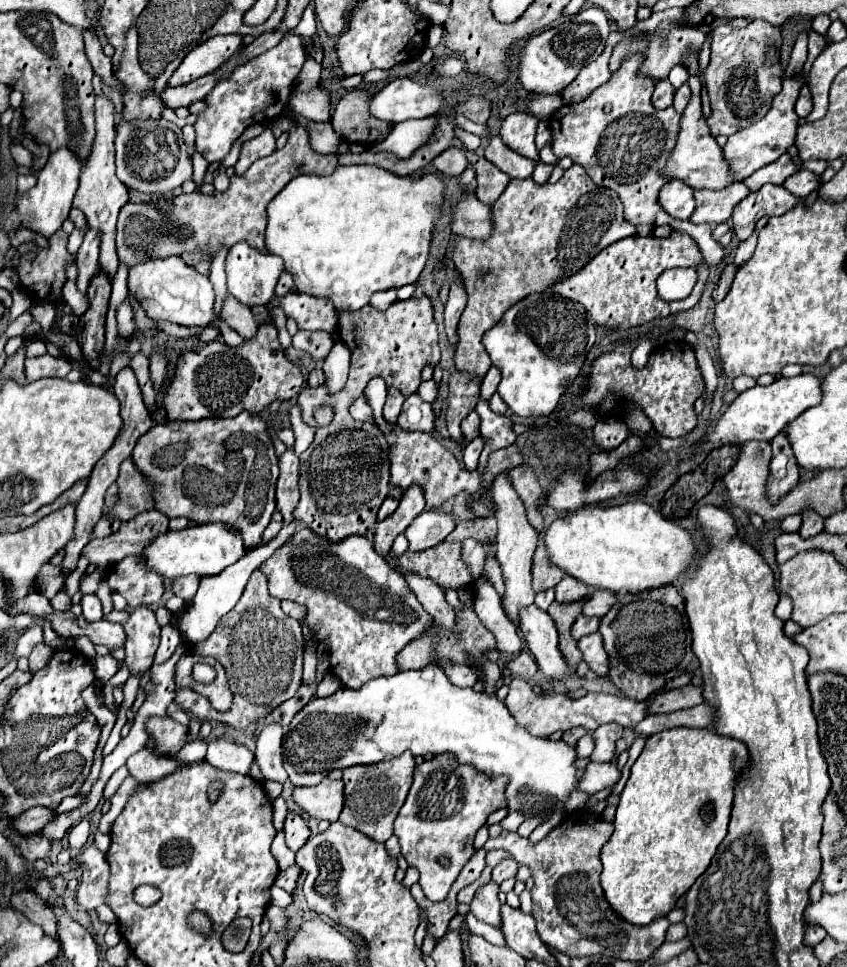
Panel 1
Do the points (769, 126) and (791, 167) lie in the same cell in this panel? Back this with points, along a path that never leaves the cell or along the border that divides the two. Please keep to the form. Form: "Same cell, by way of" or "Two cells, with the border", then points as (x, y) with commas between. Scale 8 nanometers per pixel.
Two cells, with the border (743, 181), (752, 173), (759, 171), (764, 165), (773, 163), (784, 153), (787, 153)

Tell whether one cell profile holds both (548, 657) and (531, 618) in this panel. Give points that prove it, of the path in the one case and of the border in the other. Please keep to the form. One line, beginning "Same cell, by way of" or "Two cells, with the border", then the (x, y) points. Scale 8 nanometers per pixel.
Same cell, by way of (541, 639)

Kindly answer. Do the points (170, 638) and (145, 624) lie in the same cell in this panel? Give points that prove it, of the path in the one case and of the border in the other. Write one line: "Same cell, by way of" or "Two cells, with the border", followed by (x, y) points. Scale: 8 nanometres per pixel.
Two cells, with the border (153, 664), (155, 652), (159, 645), (161, 628)

